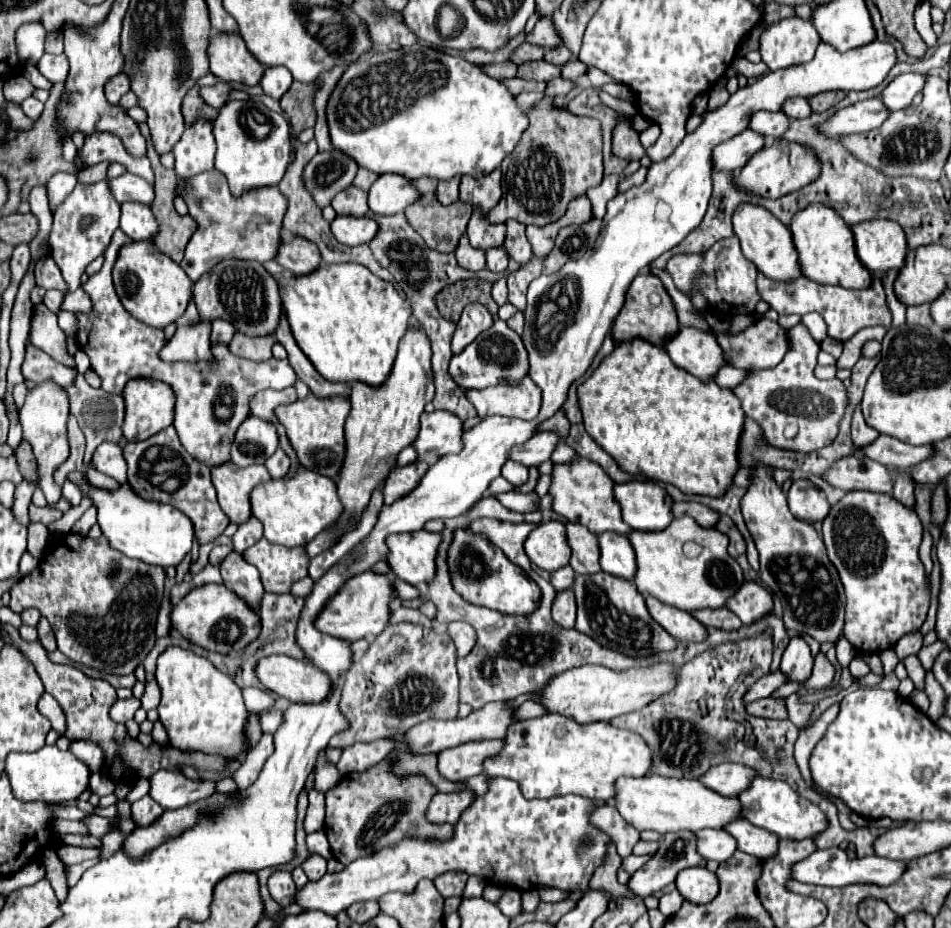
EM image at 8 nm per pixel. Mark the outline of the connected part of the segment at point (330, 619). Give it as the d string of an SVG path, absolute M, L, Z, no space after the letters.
M373 571L361 573L359 577L351 577L351 581L343 583L343 589L327 601L323 613L315 617L315 627L321 633L329 633L331 637L339 637L345 641L357 641L367 635L379 635L381 629L389 621L389 601L393 597L393 585L385 575L377 575Z

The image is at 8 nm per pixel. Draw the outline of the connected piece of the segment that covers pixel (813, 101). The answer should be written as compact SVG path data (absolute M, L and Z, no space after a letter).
M827 91L827 93L819 93L817 97L811 97L809 99L809 105L815 113L821 113L821 111L827 111L831 109L835 103L839 103L841 99L845 97L843 91Z

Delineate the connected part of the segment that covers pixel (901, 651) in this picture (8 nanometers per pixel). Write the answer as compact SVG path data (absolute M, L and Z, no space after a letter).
M911 633L911 635L905 635L905 637L895 645L895 653L897 653L897 657L903 661L903 659L909 657L909 655L917 655L921 647L923 647L923 635L921 635L921 633Z

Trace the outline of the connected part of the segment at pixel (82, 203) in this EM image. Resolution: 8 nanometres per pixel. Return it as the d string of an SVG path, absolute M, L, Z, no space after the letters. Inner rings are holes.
M99 181L93 185L77 183L73 193L55 209L53 215L53 229L51 229L51 257L57 261L63 279L70 291L75 291L81 286L81 275L85 273L85 267L103 251L107 249L113 231L119 227L119 203L115 197L111 197L111 189L107 189L107 181ZM85 215L91 215L95 221L89 229L81 229L81 219Z

